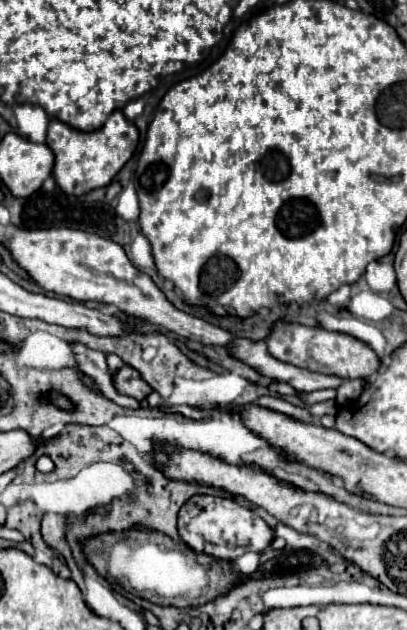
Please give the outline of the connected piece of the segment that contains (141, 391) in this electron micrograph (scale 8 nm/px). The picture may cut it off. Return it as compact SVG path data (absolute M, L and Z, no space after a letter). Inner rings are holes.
M130 367L118 369L118 371L112 375L112 383L114 383L114 387L116 387L118 393L130 395L130 397L134 397L134 399L138 399L138 401L146 399L148 393L152 391L152 389L140 379L140 375L138 375L134 369L130 369Z

